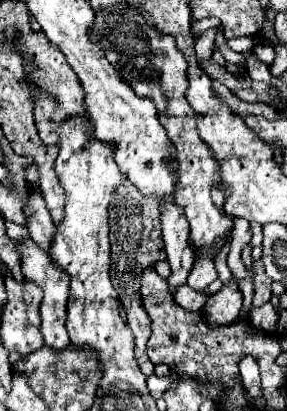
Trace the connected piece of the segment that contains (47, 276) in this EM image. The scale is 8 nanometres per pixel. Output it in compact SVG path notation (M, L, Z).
M18 239L16 249L18 249L20 259L22 259L24 277L34 281L36 285L40 285L44 289L44 299L40 305L40 317L42 317L40 331L44 335L44 345L48 345L52 349L64 349L70 343L68 333L64 329L64 309L66 309L66 301L68 301L68 273L64 273L64 269L60 269L48 257L48 253L32 239Z

